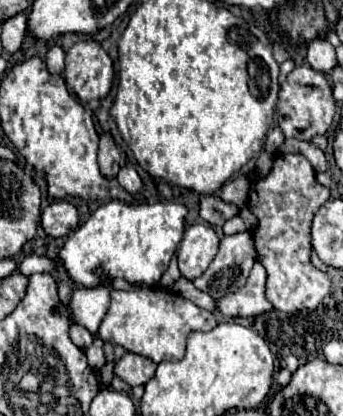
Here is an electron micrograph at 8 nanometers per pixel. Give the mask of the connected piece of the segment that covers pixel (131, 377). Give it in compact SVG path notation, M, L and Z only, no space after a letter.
M125 353L115 363L115 375L119 375L131 387L145 385L155 375L155 369L157 369L157 363L135 353Z

